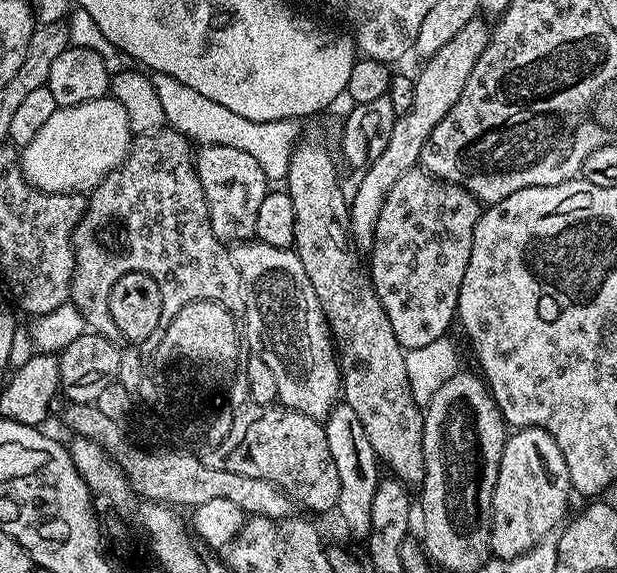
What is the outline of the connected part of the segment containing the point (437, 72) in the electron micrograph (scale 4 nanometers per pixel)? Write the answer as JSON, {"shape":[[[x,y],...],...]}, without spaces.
{"shape":[[[476,17],[465,25],[465,29],[459,30],[453,38],[441,45],[437,53],[426,58],[419,75],[414,76],[415,88],[413,89],[413,107],[404,115],[396,118],[393,125],[393,133],[389,133],[389,141],[377,157],[362,172],[359,184],[355,187],[355,195],[350,196],[351,209],[350,236],[354,246],[359,249],[370,248],[375,230],[377,229],[377,217],[381,213],[381,205],[385,205],[385,197],[389,197],[389,189],[405,173],[416,170],[420,166],[419,158],[421,149],[425,149],[425,141],[429,141],[429,133],[437,129],[437,121],[457,105],[457,97],[461,97],[461,89],[465,89],[465,81],[469,81],[469,73],[473,65],[477,65],[477,57],[485,53],[485,45],[489,38],[489,27],[482,23],[482,18]]]}

